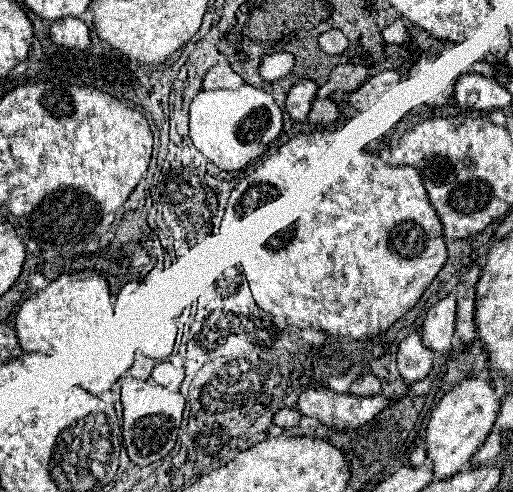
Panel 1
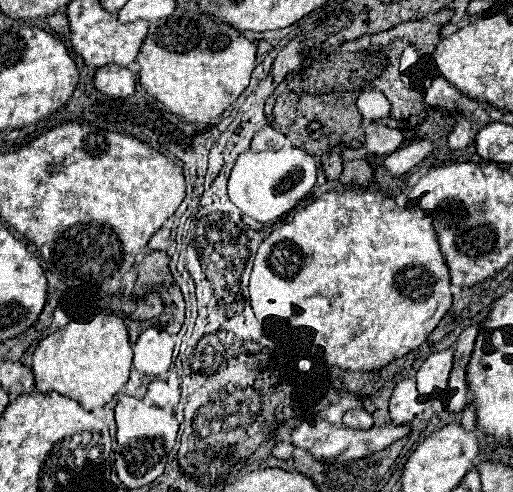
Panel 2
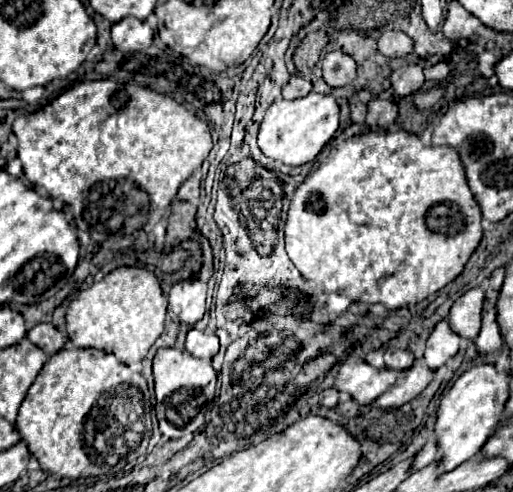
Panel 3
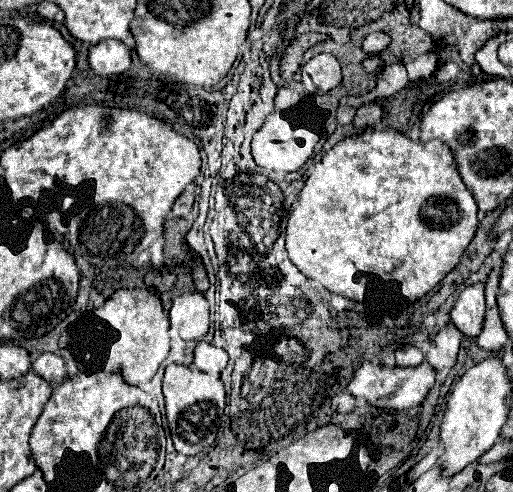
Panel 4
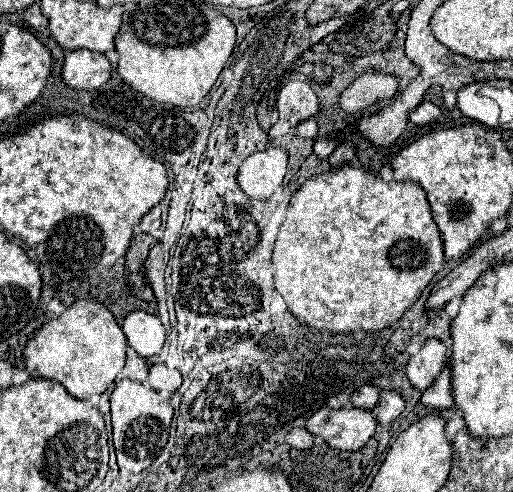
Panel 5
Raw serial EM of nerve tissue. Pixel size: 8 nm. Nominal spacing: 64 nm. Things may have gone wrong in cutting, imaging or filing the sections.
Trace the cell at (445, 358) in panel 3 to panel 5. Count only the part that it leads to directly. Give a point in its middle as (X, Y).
(392, 404)

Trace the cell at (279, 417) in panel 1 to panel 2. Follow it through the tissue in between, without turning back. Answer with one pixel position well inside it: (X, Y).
(281, 451)

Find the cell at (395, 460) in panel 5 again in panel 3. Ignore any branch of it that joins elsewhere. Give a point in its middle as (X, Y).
(473, 406)

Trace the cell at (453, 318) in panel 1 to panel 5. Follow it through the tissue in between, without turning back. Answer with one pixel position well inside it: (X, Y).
(422, 370)

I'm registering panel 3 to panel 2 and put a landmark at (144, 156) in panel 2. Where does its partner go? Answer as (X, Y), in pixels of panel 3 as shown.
(169, 108)

